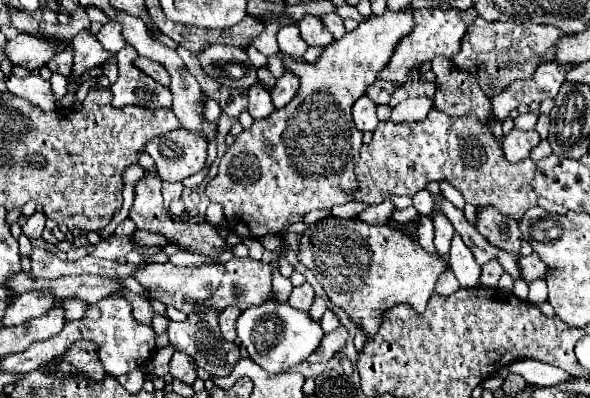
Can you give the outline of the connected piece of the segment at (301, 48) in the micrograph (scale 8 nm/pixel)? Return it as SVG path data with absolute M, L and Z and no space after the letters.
M297 25L281 27L279 33L277 33L277 41L279 41L279 49L287 55L303 57L303 53L307 51L307 43L301 39Z

